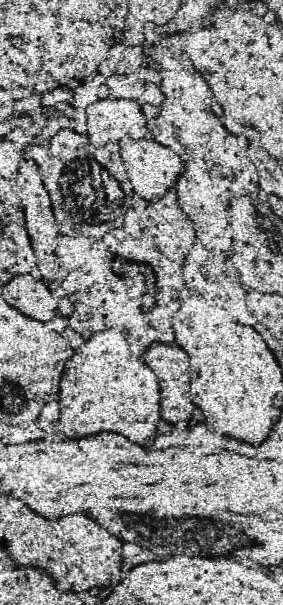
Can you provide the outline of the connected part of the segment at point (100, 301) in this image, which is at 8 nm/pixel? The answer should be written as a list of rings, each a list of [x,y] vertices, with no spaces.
[[[122,227],[108,229],[108,233],[92,245],[86,265],[68,271],[64,289],[74,303],[70,327],[84,341],[112,329],[114,333],[124,333],[130,351],[140,359],[152,343],[174,341],[172,317],[190,295],[182,281],[180,267],[164,257],[148,237],[130,235]]]

